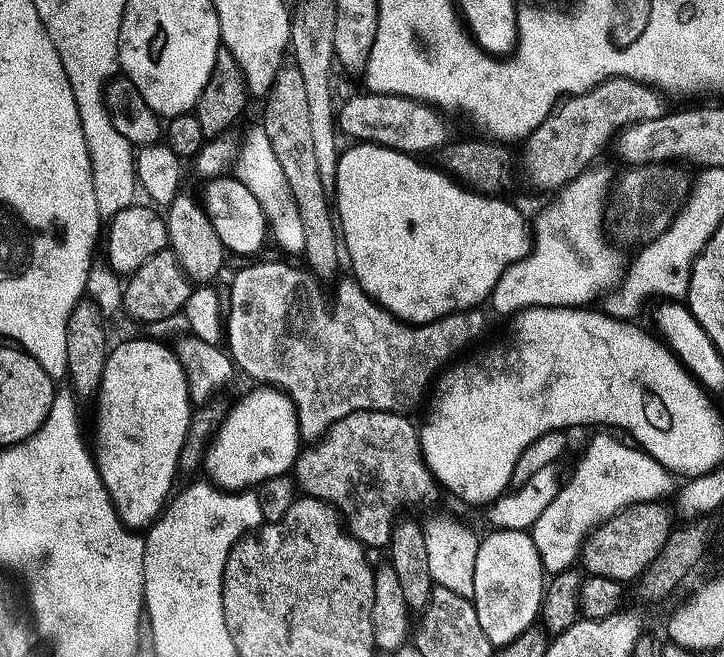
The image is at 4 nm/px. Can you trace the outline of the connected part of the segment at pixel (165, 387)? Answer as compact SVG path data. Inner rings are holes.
M128 340L111 349L99 400L94 459L100 477L126 527L148 530L173 495L182 450L188 445L194 415L188 376L169 345L167 348L156 340Z

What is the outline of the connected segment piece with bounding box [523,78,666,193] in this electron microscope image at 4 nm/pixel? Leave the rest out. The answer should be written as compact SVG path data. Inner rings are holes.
M612 79L591 92L563 101L544 124L524 142L524 164L531 182L540 190L561 191L589 171L610 142L633 124L654 121L666 114L665 97L657 90L636 79Z

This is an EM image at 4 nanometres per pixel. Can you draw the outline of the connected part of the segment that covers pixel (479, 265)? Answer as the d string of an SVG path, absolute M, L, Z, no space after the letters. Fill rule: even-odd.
M360 142L357 143L355 146L356 148L352 148L343 153L341 155L340 161L338 162L337 166L337 184L336 190L334 193L334 212L335 215L338 217L338 228L339 231L342 233L342 244L343 247L346 249L346 256L352 259L352 268L354 271L354 278L359 284L362 286L362 290L366 295L368 295L371 300L376 301L376 303L380 304L385 310L387 310L390 314L394 314L398 317L399 320L404 321L406 324L429 324L430 322L434 322L435 320L441 320L442 318L446 318L447 316L453 316L455 312L470 312L476 309L479 309L481 306L480 304L487 305L492 298L492 292L498 286L498 282L502 278L502 274L506 274L506 270L510 266L514 266L518 263L519 260L525 260L527 258L528 253L531 252L532 246L534 243L533 237L530 235L530 224L524 221L524 216L522 213L519 212L516 208L511 208L508 204L500 204L496 208L495 202L497 202L491 195L481 195L477 191L469 190L465 187L464 184L457 182L447 171L441 170L439 167L431 168L428 164L423 164L424 160L417 158L415 155L408 155L406 153L399 152L394 148L387 148L381 144L375 144L373 142Z

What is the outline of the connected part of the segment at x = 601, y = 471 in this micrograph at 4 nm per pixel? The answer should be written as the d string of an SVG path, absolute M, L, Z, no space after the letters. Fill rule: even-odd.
M608 432L594 437L588 444L582 460L577 464L572 478L561 487L554 502L547 507L542 518L538 520L532 529L535 544L540 552L543 565L548 574L559 574L571 569L578 560L579 552L583 549L584 541L595 528L599 528L610 518L614 517L622 509L630 508L636 504L657 503L672 488L673 475L667 468L657 462L651 455L639 447L626 446L616 440Z

